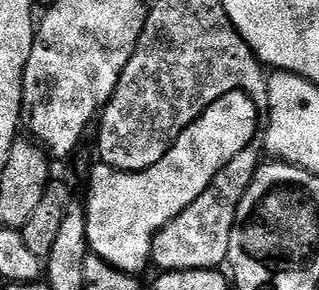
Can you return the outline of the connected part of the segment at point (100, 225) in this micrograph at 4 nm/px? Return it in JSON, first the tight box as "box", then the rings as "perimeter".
{"box":[85,91,261,273],"perimeter":[[[244,91],[225,93],[225,97],[217,97],[213,105],[209,105],[188,127],[173,141],[169,153],[144,171],[119,171],[110,167],[108,163],[96,162],[91,176],[87,179],[87,199],[85,210],[87,212],[87,246],[90,254],[101,257],[109,265],[122,271],[143,273],[151,263],[151,246],[155,234],[163,227],[168,227],[172,221],[180,218],[184,213],[190,212],[193,204],[200,202],[206,191],[212,190],[211,182],[233,157],[243,155],[247,146],[254,141],[261,131],[261,116],[253,97]]]}

